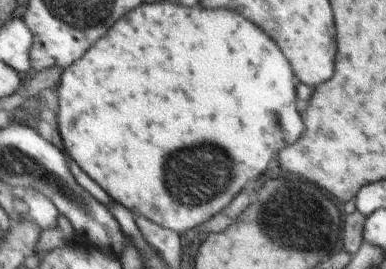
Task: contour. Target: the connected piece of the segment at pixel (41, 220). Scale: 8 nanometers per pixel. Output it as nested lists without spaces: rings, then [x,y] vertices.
[[[26,188],[20,191],[21,198],[29,206],[28,216],[42,231],[51,230],[59,222],[60,212],[53,206],[49,198],[45,198],[41,192]]]

